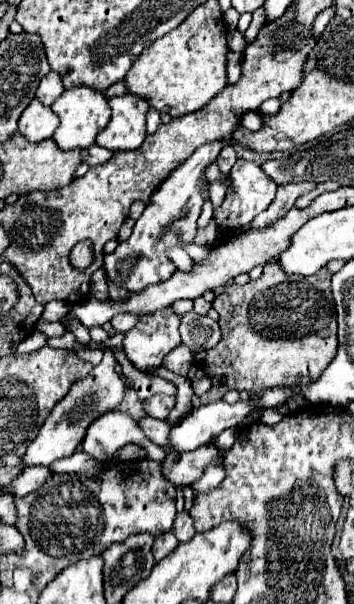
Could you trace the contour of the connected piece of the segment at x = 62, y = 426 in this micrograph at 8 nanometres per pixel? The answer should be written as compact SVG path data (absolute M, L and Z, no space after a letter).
M105 349L105 357L103 361L91 369L91 373L81 379L79 383L73 383L71 391L67 393L67 397L63 401L59 401L51 415L45 419L43 427L39 429L39 435L35 437L35 441L27 447L27 453L23 455L23 465L31 467L31 465L51 465L53 461L73 455L77 445L83 441L83 435L87 431L87 427L91 425L91 421L95 421L99 415L117 409L117 405L121 403L123 395L125 395L125 385L121 381L121 377L115 373L115 355L111 349Z

